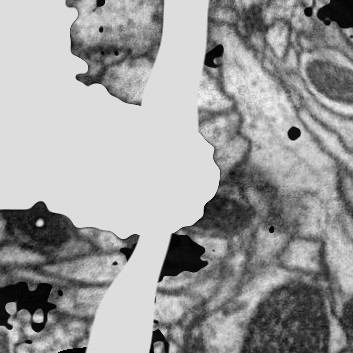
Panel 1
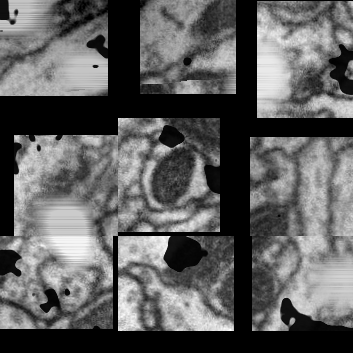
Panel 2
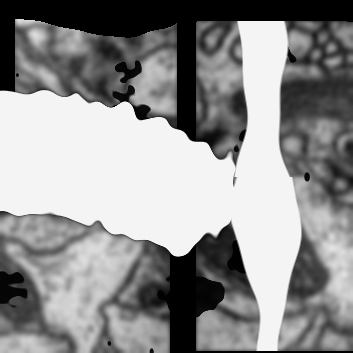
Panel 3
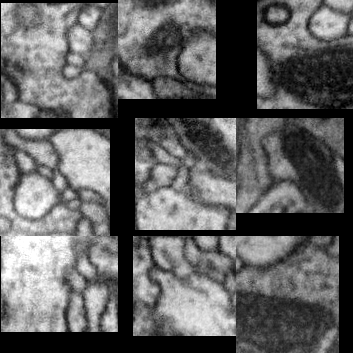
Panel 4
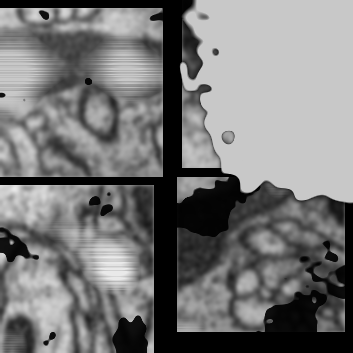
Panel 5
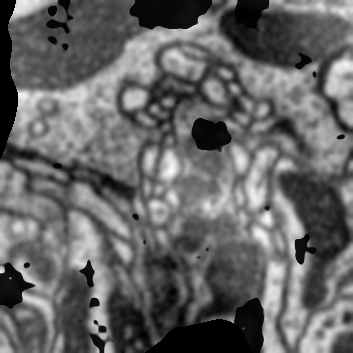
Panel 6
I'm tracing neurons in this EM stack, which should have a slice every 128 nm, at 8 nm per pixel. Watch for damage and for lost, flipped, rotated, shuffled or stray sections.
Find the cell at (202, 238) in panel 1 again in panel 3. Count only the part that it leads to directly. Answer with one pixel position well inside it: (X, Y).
(238, 303)

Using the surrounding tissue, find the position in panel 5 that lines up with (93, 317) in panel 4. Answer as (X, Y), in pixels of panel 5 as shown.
(104, 313)

